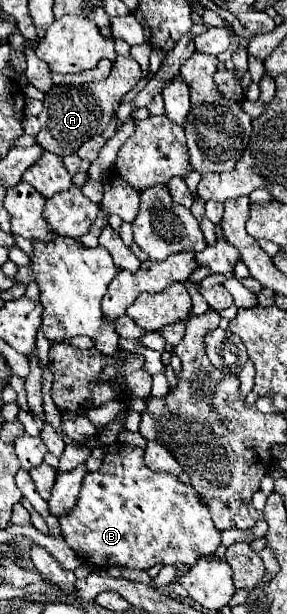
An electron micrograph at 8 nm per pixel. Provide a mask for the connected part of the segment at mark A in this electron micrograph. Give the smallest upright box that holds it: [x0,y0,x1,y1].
[36,56,140,158]

